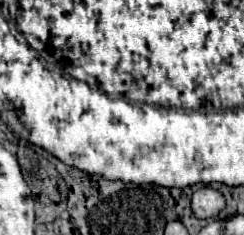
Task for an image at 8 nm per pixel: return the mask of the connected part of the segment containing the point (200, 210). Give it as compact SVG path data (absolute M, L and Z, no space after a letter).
M201 187L193 193L191 207L193 207L195 217L211 219L211 217L217 217L219 211L225 209L225 197L211 187Z

